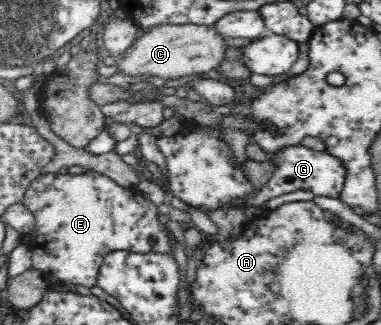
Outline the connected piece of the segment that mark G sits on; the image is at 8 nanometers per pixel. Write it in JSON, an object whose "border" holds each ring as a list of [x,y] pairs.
{"border":[[[288,146],[278,150],[278,153],[269,154],[269,161],[275,165],[275,170],[269,181],[252,197],[245,208],[248,206],[260,207],[264,202],[271,198],[288,194],[296,190],[310,190],[316,196],[329,196],[339,198],[344,180],[346,180],[346,167],[342,160],[331,156],[328,152],[318,151],[312,148],[298,146]]]}

